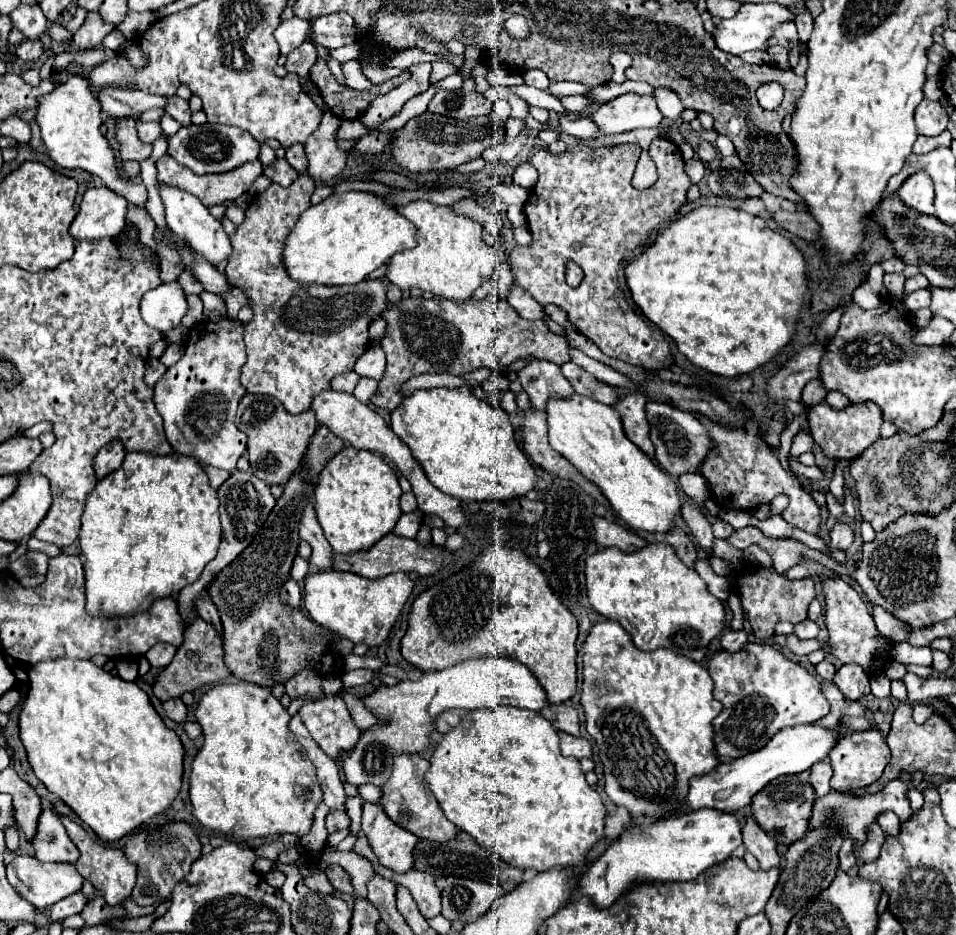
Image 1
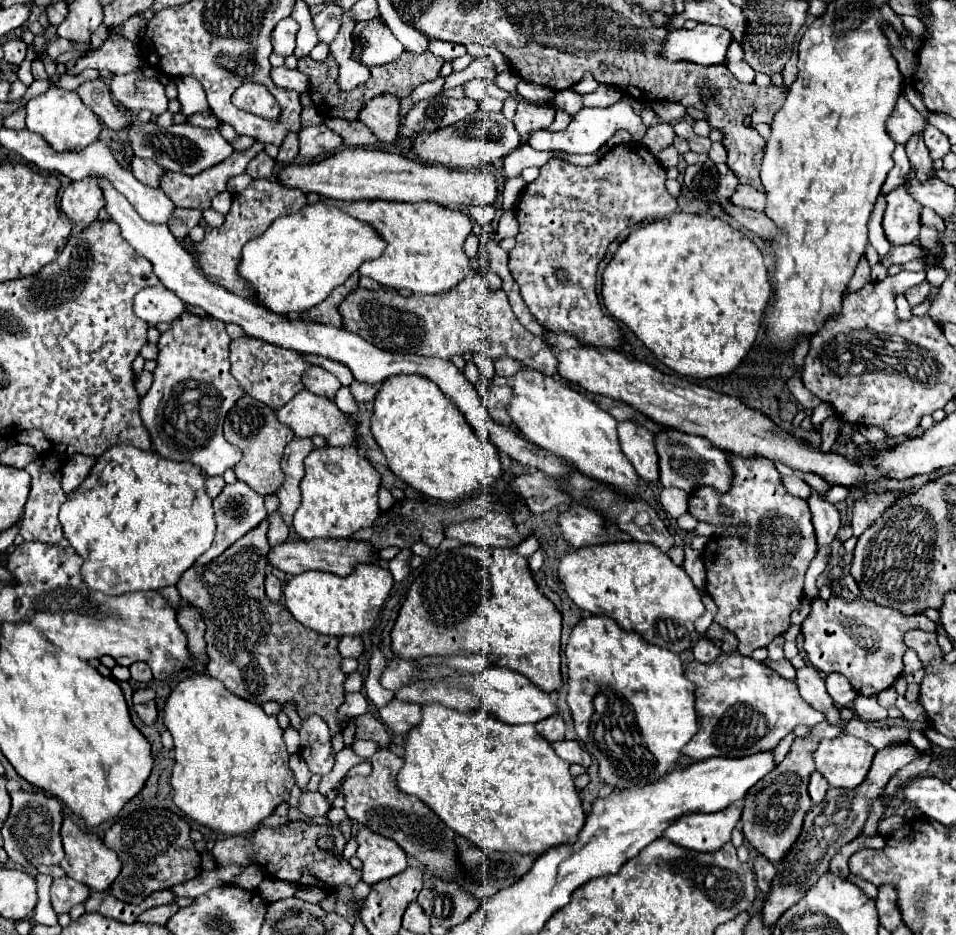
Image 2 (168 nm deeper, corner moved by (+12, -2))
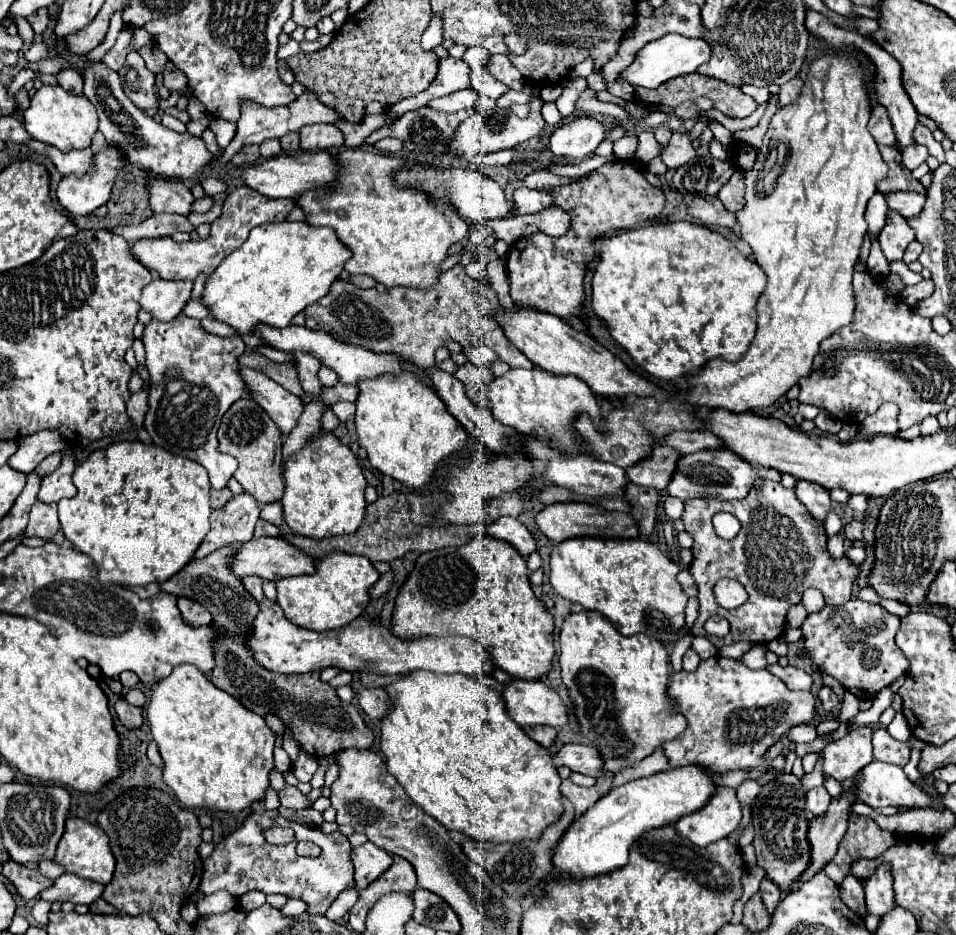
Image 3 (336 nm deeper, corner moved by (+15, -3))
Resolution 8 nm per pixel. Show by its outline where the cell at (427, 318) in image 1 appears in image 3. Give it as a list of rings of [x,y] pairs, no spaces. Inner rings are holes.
[[[457,263],[455,267],[451,267],[449,271],[445,271],[441,275],[435,289],[427,289],[427,291],[393,287],[393,289],[387,289],[385,293],[377,293],[375,289],[359,289],[349,281],[337,279],[321,301],[317,301],[305,309],[305,317],[307,317],[305,325],[309,329],[323,329],[327,333],[333,333],[341,341],[365,347],[375,353],[399,353],[399,355],[407,357],[409,361],[417,363],[421,369],[429,369],[435,365],[435,351],[439,347],[445,347],[447,341],[457,341],[463,347],[485,345],[485,347],[493,349],[509,367],[531,369],[533,363],[515,345],[509,343],[501,325],[497,323],[497,313],[501,309],[503,307],[501,307],[495,291],[489,285],[481,285],[479,281],[471,279],[465,273],[465,267],[461,263]]]

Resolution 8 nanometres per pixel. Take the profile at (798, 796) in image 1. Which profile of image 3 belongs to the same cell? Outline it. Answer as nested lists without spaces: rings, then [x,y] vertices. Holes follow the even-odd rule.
[[[779,773],[779,777],[761,787],[751,809],[751,823],[755,827],[753,847],[757,851],[757,865],[765,869],[767,877],[787,891],[795,877],[809,865],[805,791],[793,773]]]

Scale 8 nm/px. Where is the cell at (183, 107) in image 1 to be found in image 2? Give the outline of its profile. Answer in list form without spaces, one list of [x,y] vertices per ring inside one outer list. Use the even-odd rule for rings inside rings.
[[[140,68],[128,74],[112,76],[110,92],[118,104],[134,112],[150,110],[154,116],[160,116],[168,110],[164,86],[156,78],[146,78]]]

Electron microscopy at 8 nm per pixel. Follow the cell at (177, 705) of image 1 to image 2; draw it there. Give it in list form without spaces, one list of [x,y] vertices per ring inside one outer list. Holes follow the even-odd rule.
[[[154,700],[146,702],[146,704],[140,704],[140,706],[134,706],[134,710],[136,710],[136,714],[140,716],[140,720],[144,724],[154,724],[156,722],[158,712],[156,712],[156,702]]]

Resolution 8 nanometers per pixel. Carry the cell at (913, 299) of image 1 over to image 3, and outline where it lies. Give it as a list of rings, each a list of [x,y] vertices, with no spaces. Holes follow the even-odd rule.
[[[923,279],[923,281],[921,281],[921,283],[917,283],[917,285],[905,287],[905,289],[903,289],[903,293],[901,293],[901,297],[903,297],[903,301],[905,301],[907,305],[915,305],[915,303],[919,303],[921,299],[929,297],[931,293],[933,293],[933,283]]]

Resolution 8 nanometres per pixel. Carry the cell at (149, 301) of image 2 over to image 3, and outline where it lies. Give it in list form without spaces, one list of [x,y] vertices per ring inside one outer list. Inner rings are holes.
[[[153,279],[143,291],[139,305],[159,321],[171,321],[177,317],[191,297],[191,281],[165,281]]]

